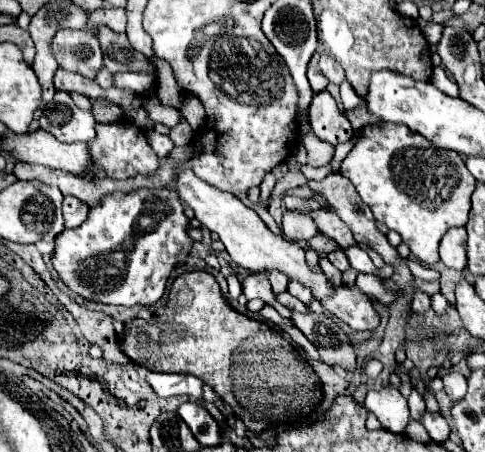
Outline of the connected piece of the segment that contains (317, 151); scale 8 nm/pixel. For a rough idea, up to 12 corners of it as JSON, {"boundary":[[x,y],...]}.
{"boundary":[[309,116],[299,120],[301,142],[311,166],[325,166],[333,146],[319,140],[309,126]]}

